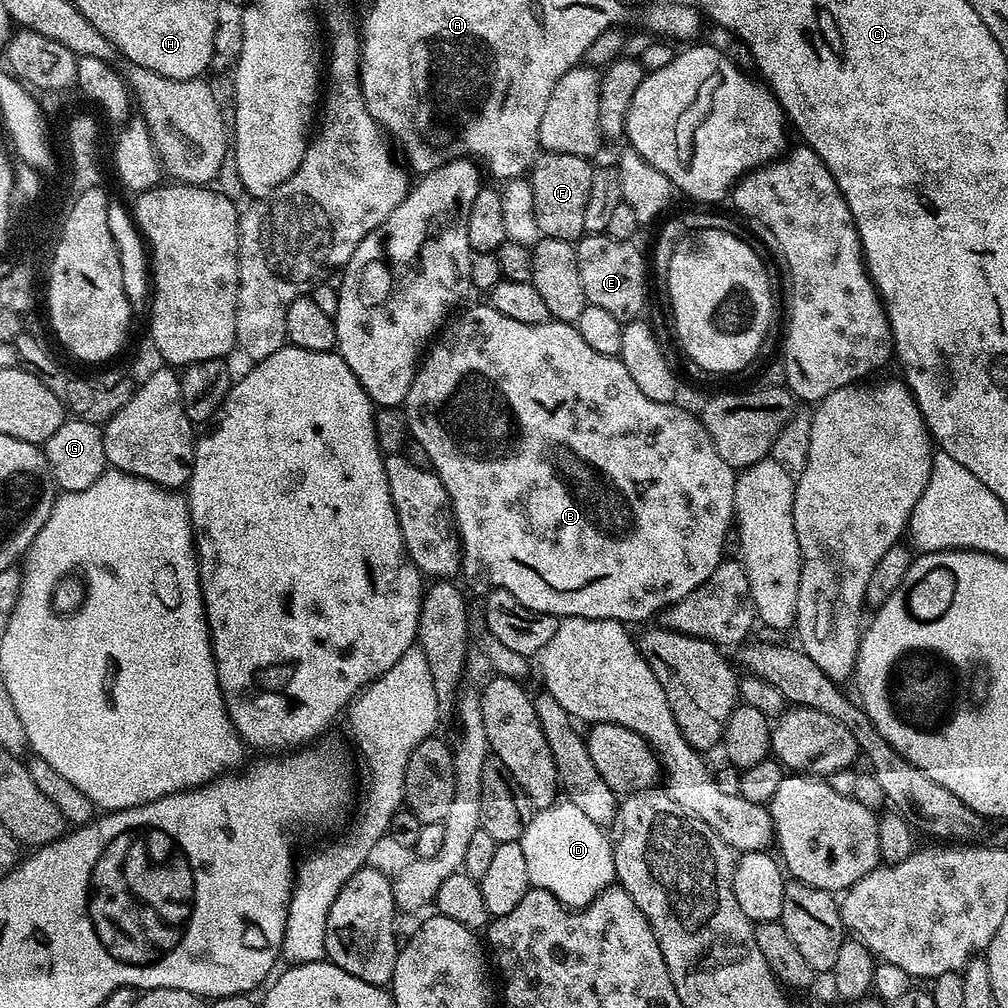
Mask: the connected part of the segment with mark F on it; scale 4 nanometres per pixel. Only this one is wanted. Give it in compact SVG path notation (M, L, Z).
M541 151L532 161L530 183L534 190L534 218L541 236L573 242L585 235L586 202L589 201L593 165L583 156Z

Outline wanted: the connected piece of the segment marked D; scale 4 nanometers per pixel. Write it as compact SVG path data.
M557 802L539 809L518 843L526 858L529 885L546 889L558 898L560 904L570 909L584 908L595 896L613 887L616 880L613 841L609 833L586 818L578 807L567 802Z

